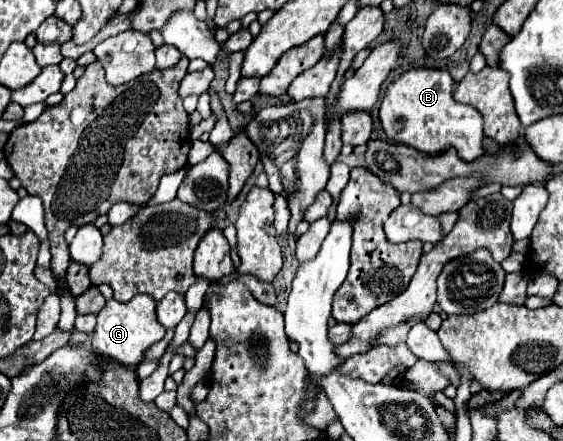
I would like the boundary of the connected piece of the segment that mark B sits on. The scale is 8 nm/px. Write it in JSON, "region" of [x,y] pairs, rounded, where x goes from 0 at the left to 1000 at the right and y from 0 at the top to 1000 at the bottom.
{"region":[[[737,154],[709,172],[691,190],[673,245],[677,286],[687,313],[737,336],[751,354],[776,354],[798,336],[808,336],[815,358],[826,367],[858,354],[858,268],[844,245],[808,231],[805,204],[808,186],[794,159]]]}

